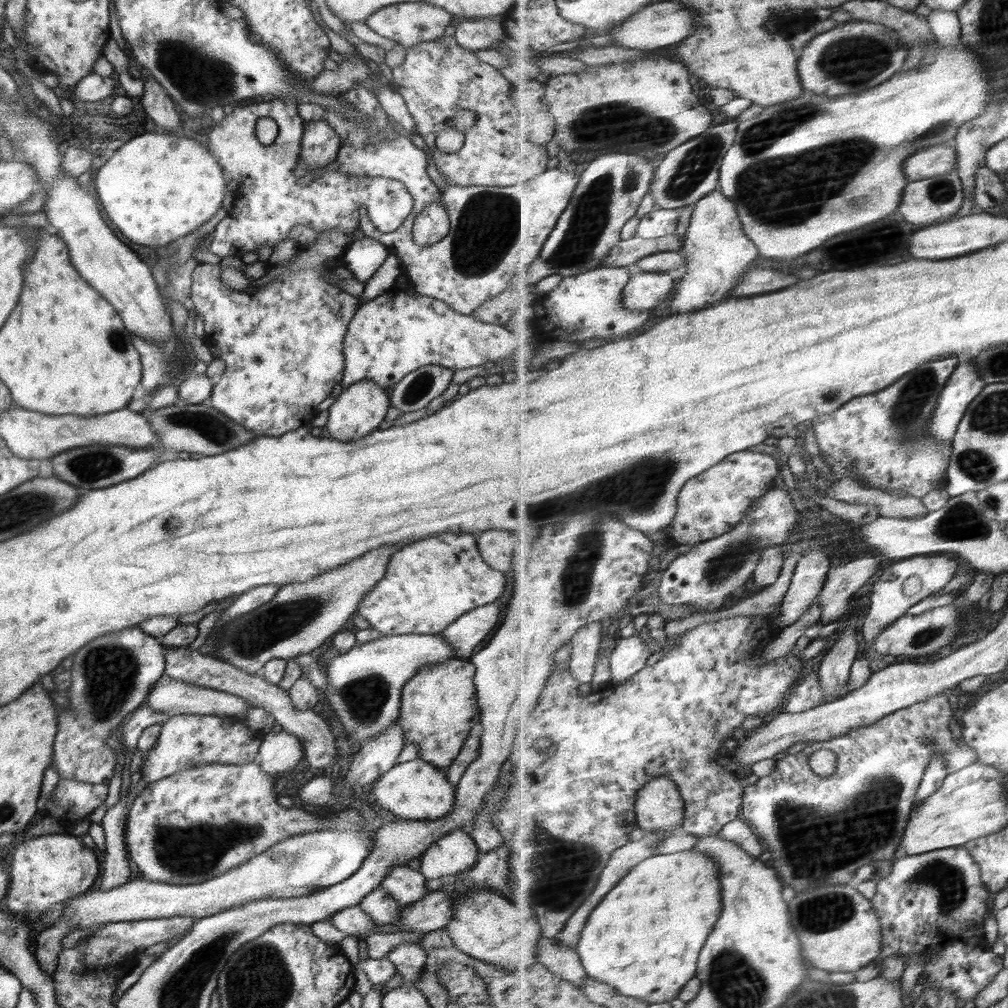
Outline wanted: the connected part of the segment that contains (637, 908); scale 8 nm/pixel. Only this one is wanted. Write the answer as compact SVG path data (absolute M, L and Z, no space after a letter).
M698 849L654 856L634 867L630 876L598 906L598 912L589 917L589 924L575 949L591 978L614 984L620 993L650 1001L650 1004L679 998L685 987L697 978L700 952L725 912L720 872L721 866Z

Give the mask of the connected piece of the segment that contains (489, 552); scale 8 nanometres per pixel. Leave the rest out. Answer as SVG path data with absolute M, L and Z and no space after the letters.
M488 529L481 532L476 542L482 560L509 578L513 568L511 549L517 543L518 538L509 531Z

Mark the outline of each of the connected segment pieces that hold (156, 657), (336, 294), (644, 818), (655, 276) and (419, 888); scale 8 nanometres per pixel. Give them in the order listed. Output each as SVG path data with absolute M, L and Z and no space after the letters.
M126 627L120 631L114 631L102 635L86 646L82 646L72 664L72 683L66 689L68 708L58 710L58 731L54 737L52 748L52 765L56 768L61 780L78 780L88 784L110 784L112 776L116 774L118 758L116 751L106 744L106 738L122 727L125 719L138 706L143 705L152 686L165 674L165 648L159 638L142 632L140 628Z
M340 230L318 232L318 238L317 240L314 240L314 243L310 244L310 246L302 246L302 250L300 250L299 254L296 252L296 254L294 254L286 264L282 264L284 267L288 267L288 270L286 270L284 278L280 278L281 283L272 282L257 285L252 291L232 291L226 288L226 285L221 284L221 280L219 280L219 276L217 276L217 272L219 271L218 265L211 268L208 263L200 262L193 270L193 279L189 298L194 303L195 311L200 315L200 318L202 318L202 322L204 322L205 333L208 334L209 337L207 343L219 348L218 357L220 357L220 359L225 363L225 370L222 374L221 380L213 386L210 398L210 400L212 400L212 402L210 402L210 404L212 404L212 408L218 410L218 412L221 412L223 415L229 416L235 424L240 424L246 429L252 429L257 433L258 437L282 436L282 434L297 430L298 428L311 427L311 420L317 416L317 406L319 403L329 398L333 386L337 383L341 383L342 381L345 368L343 355L344 333L346 333L348 323L350 323L350 320L354 317L356 309L360 307L359 298L357 296L350 295L347 292L340 290L337 285L330 284L328 282L328 277L331 276L331 274L334 274L338 266L346 266L342 258L348 246L350 246L350 243L352 243L356 237L358 237L358 235L344 234L344 232L340 232Z
M660 776L642 788L637 817L644 831L668 832L672 835L681 830L686 820L686 800L678 784L668 776Z
M644 271L624 288L624 305L632 310L650 310L668 300L676 286L676 274Z
M408 864L391 867L391 872L381 881L381 887L402 907L414 905L430 893L426 878Z

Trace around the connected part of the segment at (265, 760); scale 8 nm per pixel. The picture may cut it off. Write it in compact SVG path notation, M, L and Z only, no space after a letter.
M268 728L263 732L255 762L264 774L276 780L283 776L284 772L292 770L304 757L304 747L297 736L284 729L273 732Z

